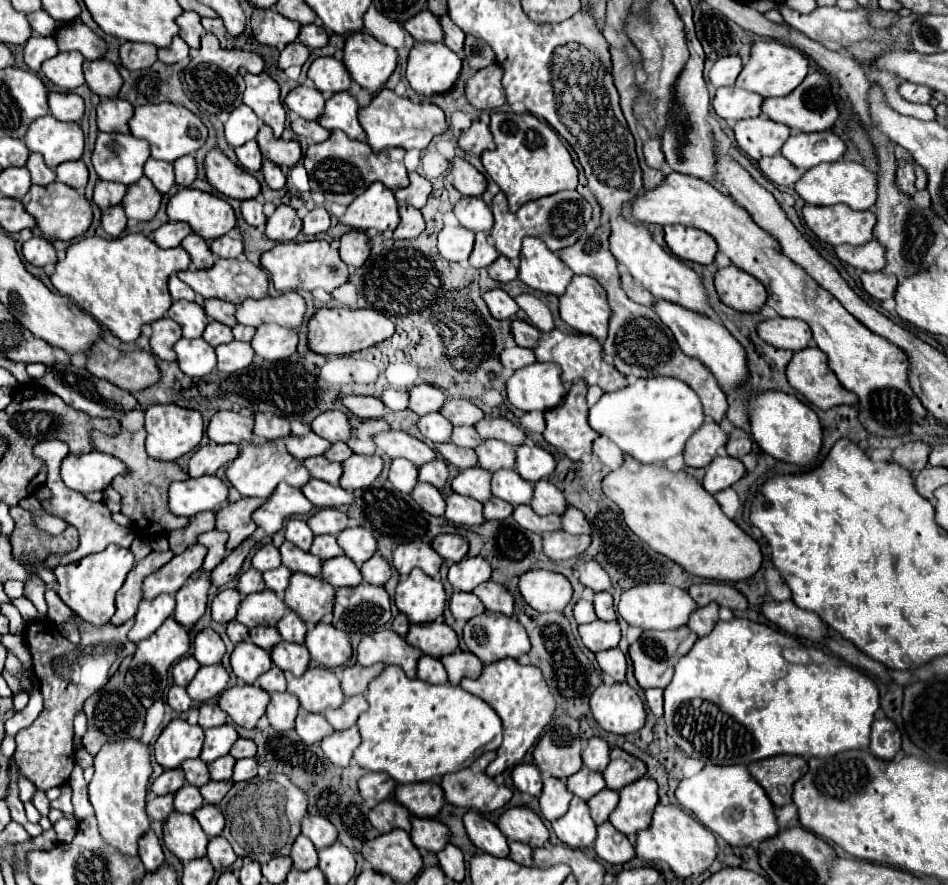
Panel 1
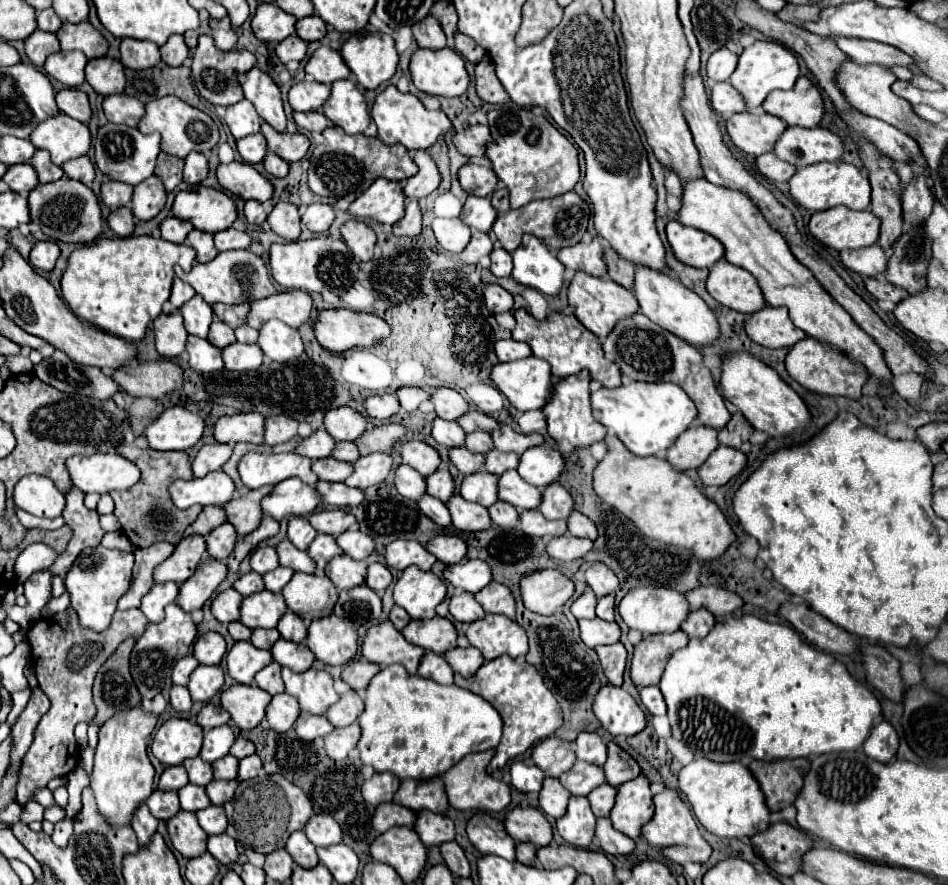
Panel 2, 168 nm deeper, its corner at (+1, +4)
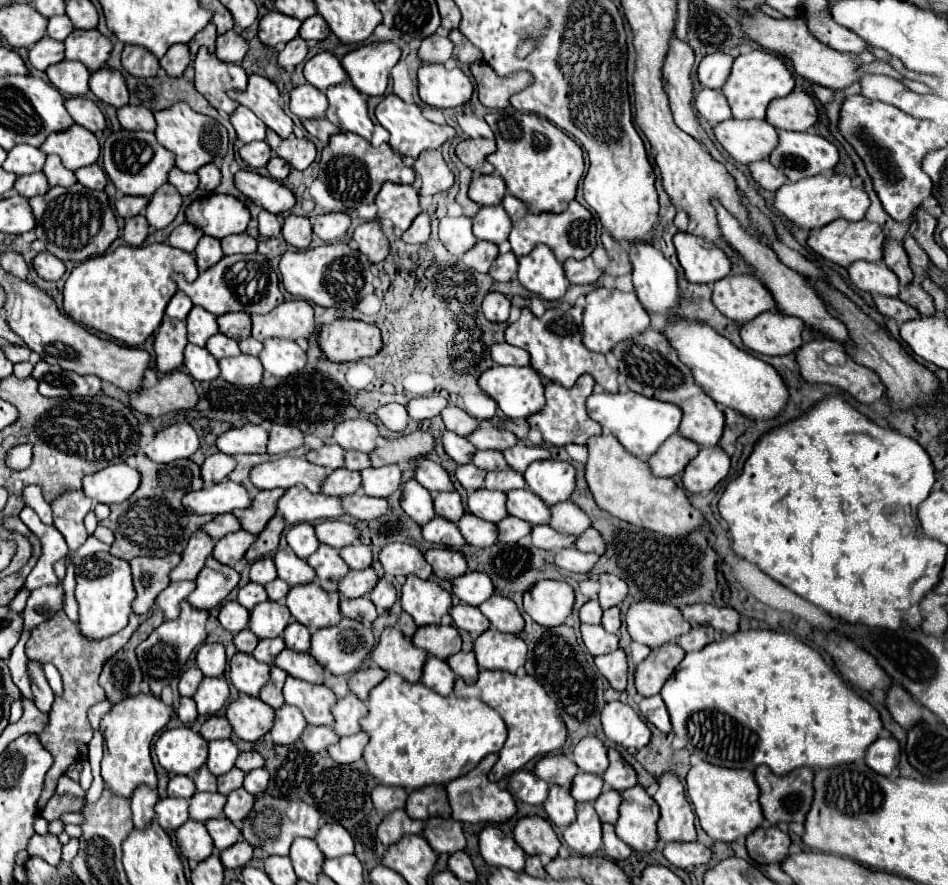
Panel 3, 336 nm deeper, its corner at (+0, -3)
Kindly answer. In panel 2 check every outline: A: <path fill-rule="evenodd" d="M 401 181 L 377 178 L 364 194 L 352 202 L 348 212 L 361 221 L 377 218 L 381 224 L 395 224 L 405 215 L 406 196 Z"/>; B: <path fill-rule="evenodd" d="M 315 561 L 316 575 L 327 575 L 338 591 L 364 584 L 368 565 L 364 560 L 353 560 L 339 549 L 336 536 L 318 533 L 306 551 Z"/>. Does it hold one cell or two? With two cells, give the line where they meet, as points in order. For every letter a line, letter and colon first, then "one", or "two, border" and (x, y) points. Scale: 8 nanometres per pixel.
A: one
B: two, border (343, 554), (341, 553), (334, 557), (326, 565), (324, 574)

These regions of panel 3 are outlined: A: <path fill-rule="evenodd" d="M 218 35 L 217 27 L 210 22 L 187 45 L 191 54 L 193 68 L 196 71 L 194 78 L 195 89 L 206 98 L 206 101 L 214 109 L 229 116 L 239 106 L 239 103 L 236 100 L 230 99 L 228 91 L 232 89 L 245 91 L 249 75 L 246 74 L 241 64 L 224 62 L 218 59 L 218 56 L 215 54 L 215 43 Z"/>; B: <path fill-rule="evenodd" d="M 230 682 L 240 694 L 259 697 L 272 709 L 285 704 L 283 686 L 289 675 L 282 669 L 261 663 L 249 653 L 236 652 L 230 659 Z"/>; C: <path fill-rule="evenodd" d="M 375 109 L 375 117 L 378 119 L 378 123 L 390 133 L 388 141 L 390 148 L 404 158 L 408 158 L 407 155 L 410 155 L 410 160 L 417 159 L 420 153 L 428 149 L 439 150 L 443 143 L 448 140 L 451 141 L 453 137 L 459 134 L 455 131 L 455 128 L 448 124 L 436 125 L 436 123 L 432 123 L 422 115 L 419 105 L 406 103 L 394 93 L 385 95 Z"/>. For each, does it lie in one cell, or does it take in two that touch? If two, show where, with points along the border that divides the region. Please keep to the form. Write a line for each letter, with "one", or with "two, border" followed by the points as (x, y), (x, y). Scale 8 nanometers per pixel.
A: two, border (214, 52), (209, 51), (202, 45), (196, 51), (192, 60)
B: two, border (271, 666), (267, 681), (258, 691), (259, 696)
C: one

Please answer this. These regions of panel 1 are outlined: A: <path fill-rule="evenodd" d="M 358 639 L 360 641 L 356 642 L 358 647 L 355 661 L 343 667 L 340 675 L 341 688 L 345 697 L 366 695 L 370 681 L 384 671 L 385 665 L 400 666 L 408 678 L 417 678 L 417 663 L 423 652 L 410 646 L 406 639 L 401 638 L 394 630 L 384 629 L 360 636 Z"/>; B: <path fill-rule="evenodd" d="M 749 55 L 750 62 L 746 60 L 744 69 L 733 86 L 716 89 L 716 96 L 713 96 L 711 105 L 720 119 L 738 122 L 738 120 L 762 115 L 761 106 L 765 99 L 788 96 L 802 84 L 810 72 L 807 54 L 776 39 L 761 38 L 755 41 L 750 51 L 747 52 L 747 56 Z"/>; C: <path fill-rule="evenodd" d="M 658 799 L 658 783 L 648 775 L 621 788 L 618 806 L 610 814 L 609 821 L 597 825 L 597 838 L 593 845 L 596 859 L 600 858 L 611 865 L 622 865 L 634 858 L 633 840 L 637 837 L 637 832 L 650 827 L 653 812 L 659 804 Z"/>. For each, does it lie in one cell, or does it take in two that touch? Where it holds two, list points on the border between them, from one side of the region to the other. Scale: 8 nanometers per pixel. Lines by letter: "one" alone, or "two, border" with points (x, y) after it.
A: two, border (354, 661), (365, 666), (377, 662), (381, 662), (384, 665)
B: two, border (733, 85), (738, 85), (749, 91), (755, 91), (765, 98)
C: two, border (609, 820), (620, 831), (632, 841)

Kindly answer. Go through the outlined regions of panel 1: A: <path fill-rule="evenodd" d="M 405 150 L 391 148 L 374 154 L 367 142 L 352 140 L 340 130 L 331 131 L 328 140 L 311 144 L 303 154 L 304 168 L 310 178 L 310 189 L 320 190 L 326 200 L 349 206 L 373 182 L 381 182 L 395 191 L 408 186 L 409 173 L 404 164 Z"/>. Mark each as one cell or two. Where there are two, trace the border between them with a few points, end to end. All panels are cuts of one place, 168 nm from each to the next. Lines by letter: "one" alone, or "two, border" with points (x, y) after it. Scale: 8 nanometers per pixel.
A: one

